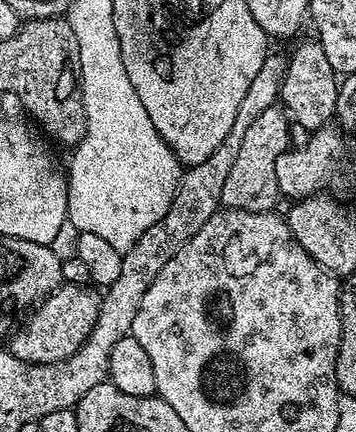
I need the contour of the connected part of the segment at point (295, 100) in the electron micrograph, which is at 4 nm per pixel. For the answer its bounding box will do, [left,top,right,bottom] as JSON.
[279,40,340,131]

